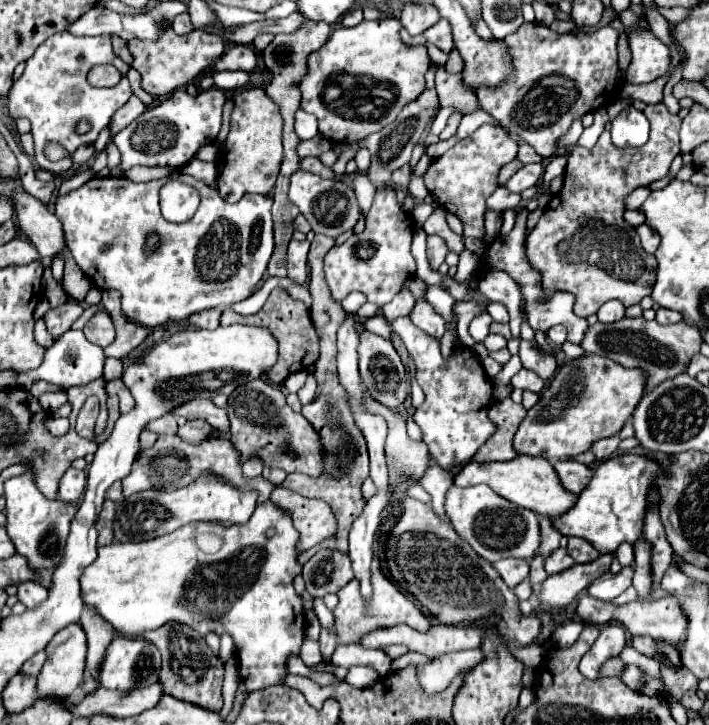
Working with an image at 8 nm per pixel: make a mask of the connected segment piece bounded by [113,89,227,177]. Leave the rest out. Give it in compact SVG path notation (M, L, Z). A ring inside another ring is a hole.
M177 89L175 93L163 97L159 105L147 109L129 127L125 127L121 133L113 137L113 143L121 151L121 167L115 173L115 177L123 175L135 165L183 167L187 161L195 157L195 153L203 145L215 143L215 137L221 129L221 111L225 101L225 93L215 89L201 91L197 97L191 97L185 89Z

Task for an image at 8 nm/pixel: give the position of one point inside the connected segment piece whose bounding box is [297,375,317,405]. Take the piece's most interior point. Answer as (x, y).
(307, 393)

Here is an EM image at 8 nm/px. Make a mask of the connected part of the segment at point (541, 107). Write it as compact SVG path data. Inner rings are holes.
M523 23L515 33L505 37L509 53L515 63L513 79L499 85L499 89L479 89L479 105L491 113L505 129L527 141L541 157L555 155L557 139L569 129L573 119L583 117L609 103L609 97L617 91L617 31L611 27L601 27L593 33L583 33L579 29L559 35L553 29L539 23Z

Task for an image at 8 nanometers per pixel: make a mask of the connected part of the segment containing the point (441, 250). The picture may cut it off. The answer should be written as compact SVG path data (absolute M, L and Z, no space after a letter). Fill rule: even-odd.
M427 235L427 259L431 269L439 269L439 265L445 261L447 255L447 243L439 235Z

